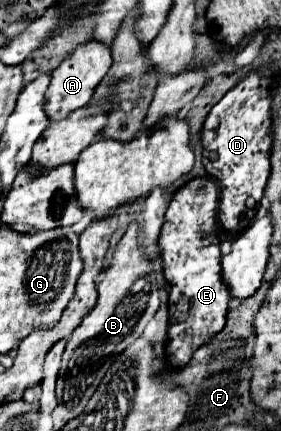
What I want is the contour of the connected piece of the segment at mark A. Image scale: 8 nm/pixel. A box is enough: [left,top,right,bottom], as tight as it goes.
[45,41,111,119]

